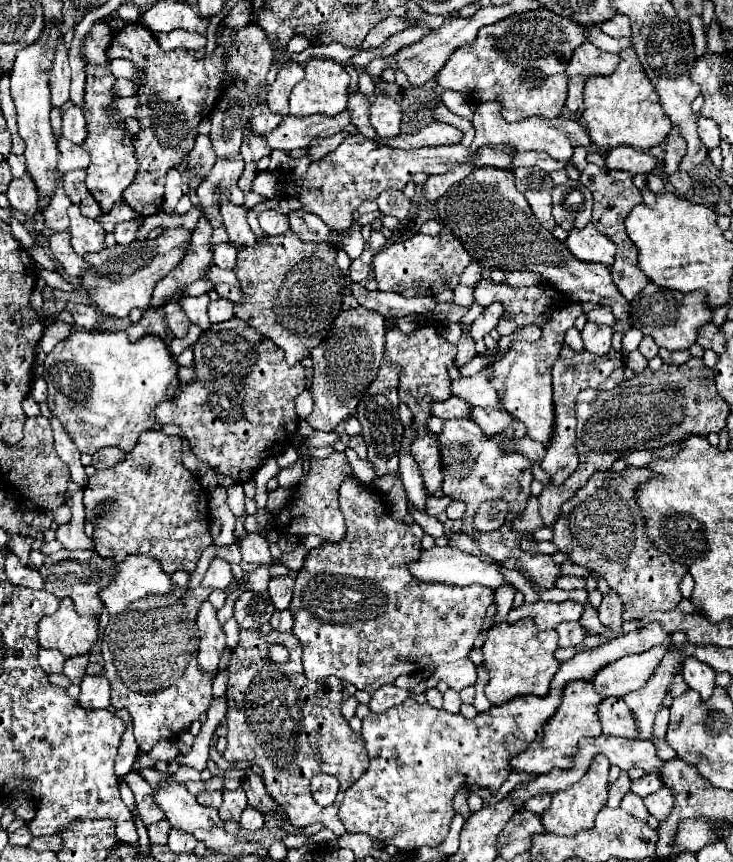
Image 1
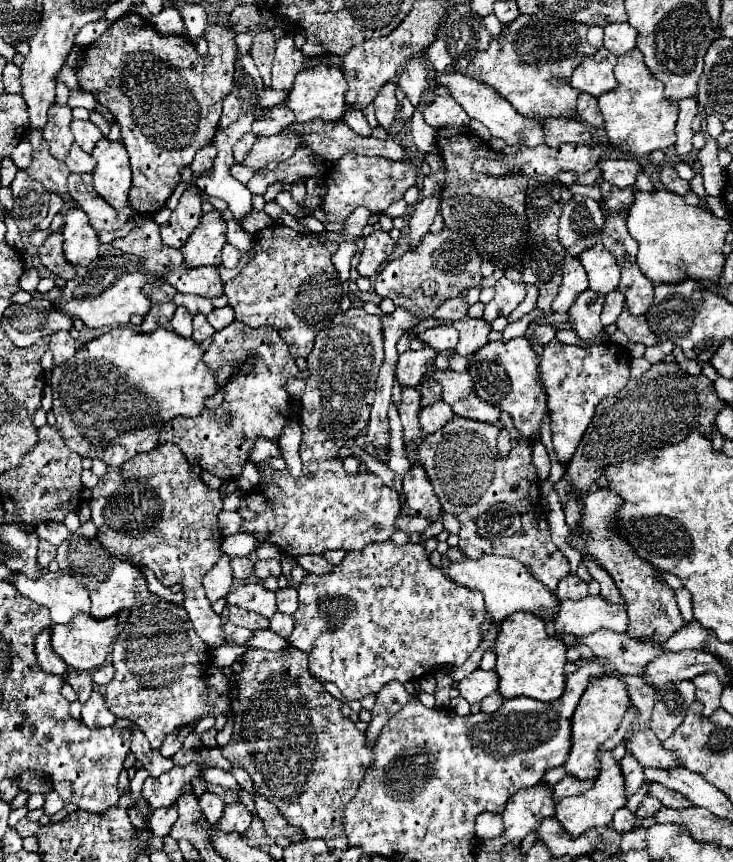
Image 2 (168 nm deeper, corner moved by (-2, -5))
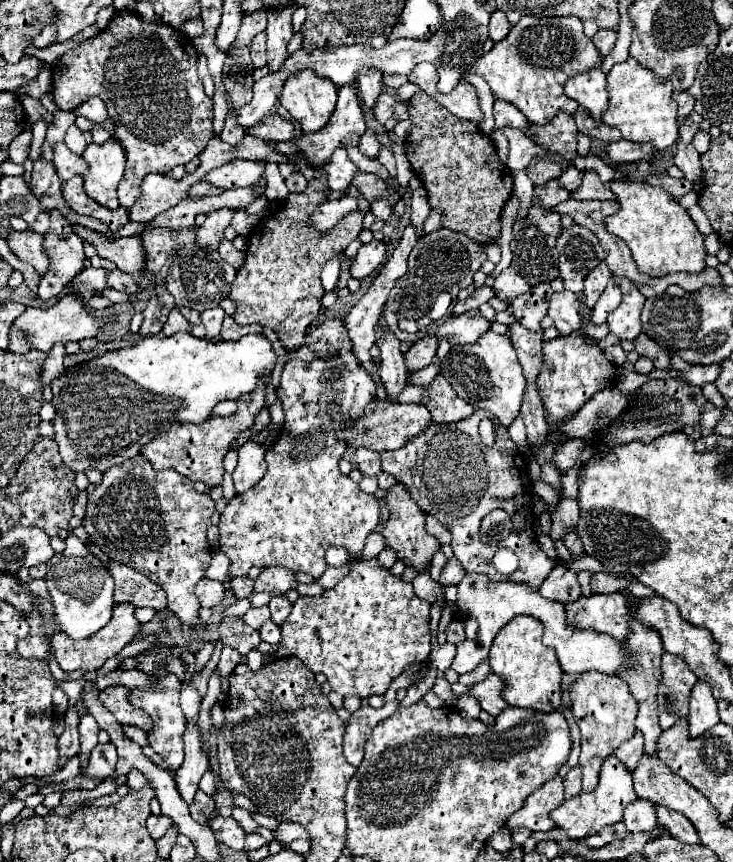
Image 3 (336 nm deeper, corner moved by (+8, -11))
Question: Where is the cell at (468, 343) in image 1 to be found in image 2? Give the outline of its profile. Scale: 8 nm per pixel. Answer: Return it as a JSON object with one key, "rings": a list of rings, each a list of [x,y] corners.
{"rings":[[[463,317],[453,323],[453,327],[459,331],[459,343],[455,351],[463,357],[469,357],[481,345],[487,343],[487,335],[491,331],[491,325],[485,319],[473,319],[473,317]]]}

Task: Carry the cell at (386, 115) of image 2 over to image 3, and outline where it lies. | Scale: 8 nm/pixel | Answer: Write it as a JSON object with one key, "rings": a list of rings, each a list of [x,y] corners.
{"rings":[[[367,69],[367,71],[359,71],[357,81],[359,81],[359,97],[363,99],[365,107],[373,109],[377,97],[383,91],[383,75],[379,75],[379,71],[375,69]]]}

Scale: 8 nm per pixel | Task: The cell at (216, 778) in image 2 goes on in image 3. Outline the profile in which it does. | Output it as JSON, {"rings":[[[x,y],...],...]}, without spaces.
{"rings":[[[241,809],[241,815],[231,815],[243,829],[245,829],[245,833],[255,833],[255,829],[257,829],[257,823],[251,819],[251,815],[249,815],[249,811],[245,811],[245,809]]]}

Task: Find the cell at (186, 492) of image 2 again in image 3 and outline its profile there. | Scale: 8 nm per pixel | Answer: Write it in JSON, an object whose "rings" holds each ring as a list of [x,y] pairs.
{"rings":[[[129,459],[119,467],[111,467],[103,473],[103,481],[99,485],[89,485],[89,503],[87,515],[83,519],[83,527],[87,529],[91,541],[107,553],[117,563],[129,565],[135,571],[147,575],[153,583],[157,583],[169,599],[167,609],[171,609],[183,625],[199,623],[199,601],[193,593],[195,583],[205,577],[205,571],[211,563],[211,547],[207,543],[207,529],[211,525],[211,515],[215,511],[215,503],[209,495],[197,493],[193,489],[193,481],[179,475],[175,469],[157,471],[147,459]]]}

